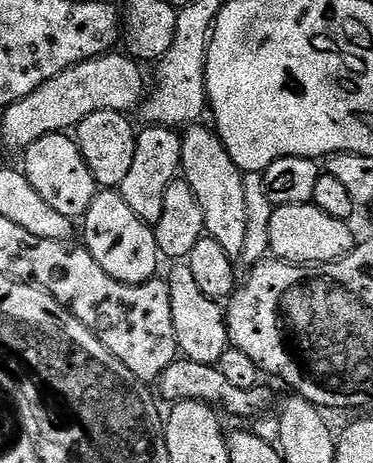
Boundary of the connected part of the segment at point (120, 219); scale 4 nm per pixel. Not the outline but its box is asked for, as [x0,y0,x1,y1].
[80,191,160,284]

